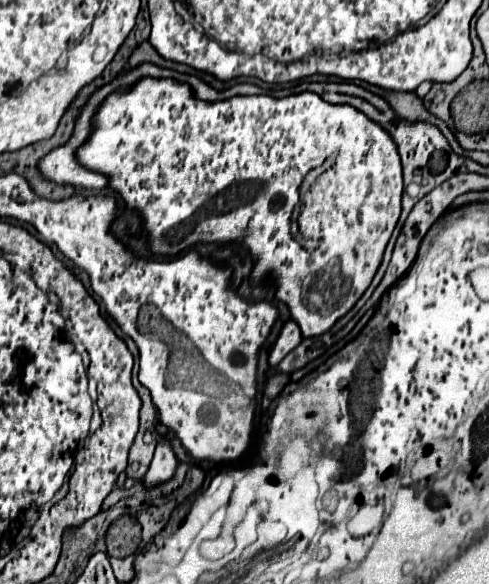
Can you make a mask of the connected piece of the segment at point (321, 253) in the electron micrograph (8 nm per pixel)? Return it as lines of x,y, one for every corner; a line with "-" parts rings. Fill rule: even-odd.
144,76
136,84
126,86
126,88
118,88
102,100
100,108
92,116
90,136
76,153
76,162
90,172
106,176
108,178
108,188
112,188
120,194
126,208
136,210
140,214
142,230
140,230
138,236
144,236
148,240
148,246
150,246
152,254
174,256
174,254
182,254
184,250
194,248
196,244
232,244
232,242
236,242
236,244
242,244
244,248
248,248
250,254
252,254
252,260
254,260
254,266
252,266
252,272
250,272
250,284
252,286
264,286
264,284
272,286
274,296
288,306
290,316
302,328
304,338
320,336
326,330
330,330
330,326
340,316
344,316
356,304
356,300
366,292
366,288
370,286
370,282
372,282
372,278
374,278
374,274
376,274
376,270
382,262
384,248
390,240
390,234
392,234
402,210
401,200
404,192
402,162
400,162
398,146
392,140
392,136
380,124
370,120
366,114
358,112
354,106
350,106
350,104
330,104
330,102
322,100
316,92
300,92
300,94
290,94
290,96
284,96
284,98
272,98
272,96
264,96
264,94
232,96
228,100
206,102
206,100
198,100
194,96
194,90
190,88
188,82
180,82
180,80
174,80
174,78
-
326,158
330,158
332,164
324,172
324,184
314,184
310,188
310,192
306,192
306,206
304,206
306,216
302,216
300,222
296,220
298,230
294,234
294,206
298,204
300,184
302,184
304,176
308,174
308,170
320,166
-
308,274
312,274
312,308
308,304
304,304
304,296
302,296
302,284
304,284
304,278

